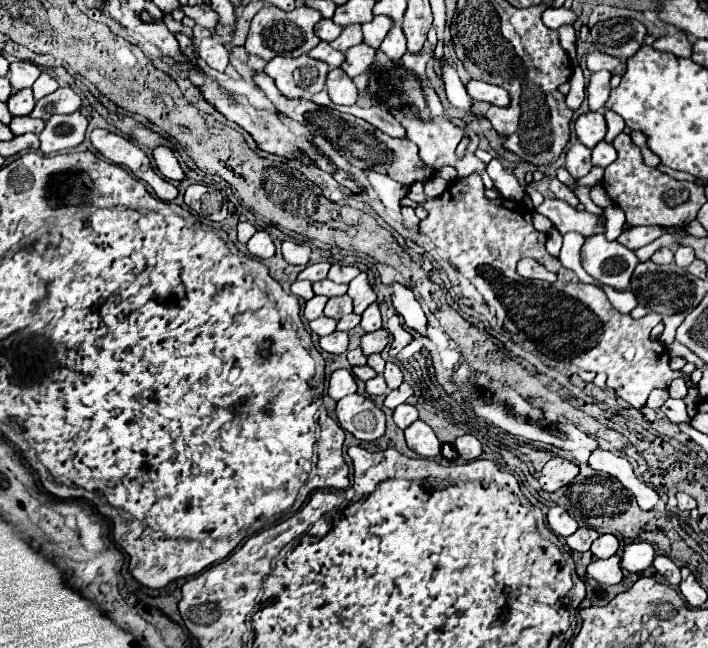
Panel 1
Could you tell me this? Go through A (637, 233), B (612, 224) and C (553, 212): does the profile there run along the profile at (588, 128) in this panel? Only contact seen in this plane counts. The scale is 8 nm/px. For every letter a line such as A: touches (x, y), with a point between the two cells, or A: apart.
A: apart
B: apart
C: apart

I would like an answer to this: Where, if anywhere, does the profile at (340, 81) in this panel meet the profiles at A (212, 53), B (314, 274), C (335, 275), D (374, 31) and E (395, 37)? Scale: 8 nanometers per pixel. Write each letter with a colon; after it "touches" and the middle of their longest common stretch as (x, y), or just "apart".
A: apart
B: apart
C: apart
D: apart
E: apart

